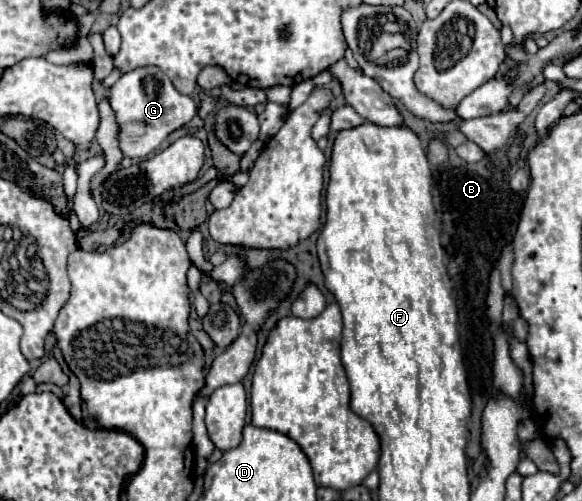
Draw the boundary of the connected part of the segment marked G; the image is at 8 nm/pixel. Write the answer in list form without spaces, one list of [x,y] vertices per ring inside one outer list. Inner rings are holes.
[[[142,66],[122,74],[122,78],[110,88],[108,98],[116,112],[116,120],[120,126],[118,142],[126,158],[144,158],[154,148],[158,148],[170,132],[178,130],[196,116],[194,100],[180,94],[172,86],[170,78],[156,66]]]

